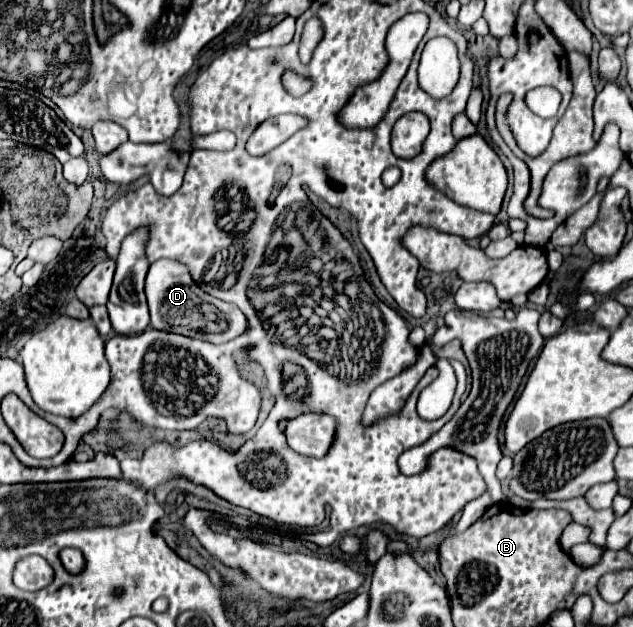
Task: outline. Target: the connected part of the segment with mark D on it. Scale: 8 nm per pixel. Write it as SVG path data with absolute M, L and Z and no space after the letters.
M167 258L153 262L147 274L145 294L149 302L149 312L151 312L151 328L155 330L175 332L175 334L183 334L199 340L209 340L215 344L227 342L245 332L247 318L243 316L243 312L233 304L227 304L223 300L217 300L205 294L195 284L189 268L183 262L167 260Z

